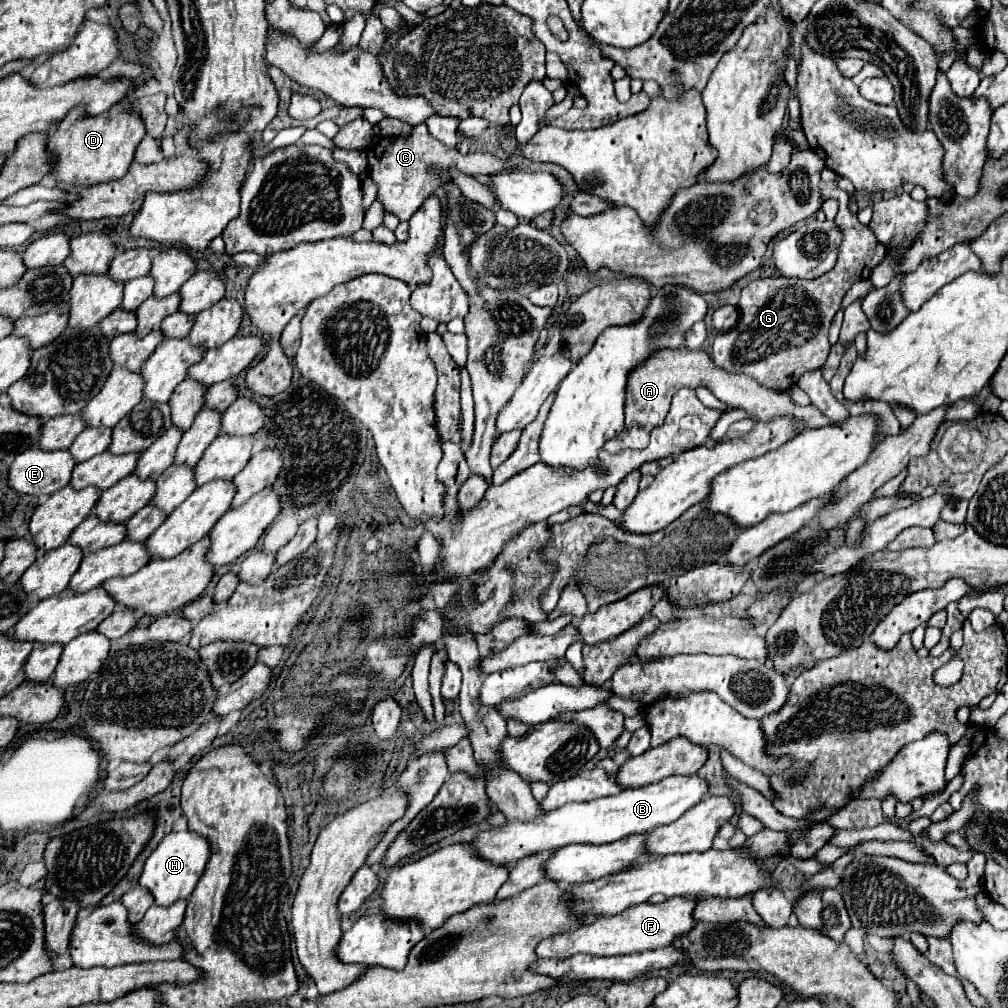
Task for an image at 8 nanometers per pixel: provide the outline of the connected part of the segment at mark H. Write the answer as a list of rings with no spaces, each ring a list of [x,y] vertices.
[[[189,829],[171,831],[161,839],[161,843],[145,861],[139,885],[151,891],[157,905],[171,905],[177,899],[187,899],[193,893],[193,887],[197,885],[197,879],[201,879],[207,861],[209,861],[209,841],[203,835],[197,835],[195,831]]]

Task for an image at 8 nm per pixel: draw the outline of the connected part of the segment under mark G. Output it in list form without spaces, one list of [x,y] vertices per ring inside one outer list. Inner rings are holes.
[[[821,181],[821,195],[823,199],[831,197],[839,201],[835,223],[843,231],[843,243],[839,247],[837,265],[813,281],[783,279],[783,275],[751,281],[743,287],[737,303],[737,325],[717,335],[711,349],[711,359],[717,367],[727,373],[745,373],[773,391],[787,391],[803,373],[825,365],[825,357],[829,355],[829,323],[845,293],[857,279],[869,279],[873,267],[887,257],[885,247],[877,241],[871,227],[857,221],[857,215],[849,207],[849,195],[841,191],[835,181]]]

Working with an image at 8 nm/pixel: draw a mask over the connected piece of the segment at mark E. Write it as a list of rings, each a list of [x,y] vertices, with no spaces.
[[[31,447],[9,465],[7,483],[23,495],[51,495],[63,489],[75,467],[69,451],[41,451]]]

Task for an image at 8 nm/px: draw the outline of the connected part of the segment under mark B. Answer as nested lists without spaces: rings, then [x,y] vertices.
[[[673,775],[665,777],[659,783],[645,785],[639,789],[625,789],[613,797],[601,797],[585,803],[567,803],[555,811],[549,811],[529,823],[513,821],[501,829],[487,829],[473,839],[473,849],[479,857],[489,859],[499,865],[517,863],[521,857],[527,857],[545,849],[559,849],[571,843],[613,843],[617,839],[649,833],[661,825],[673,823],[689,807],[697,805],[709,791],[709,781],[695,775]]]

